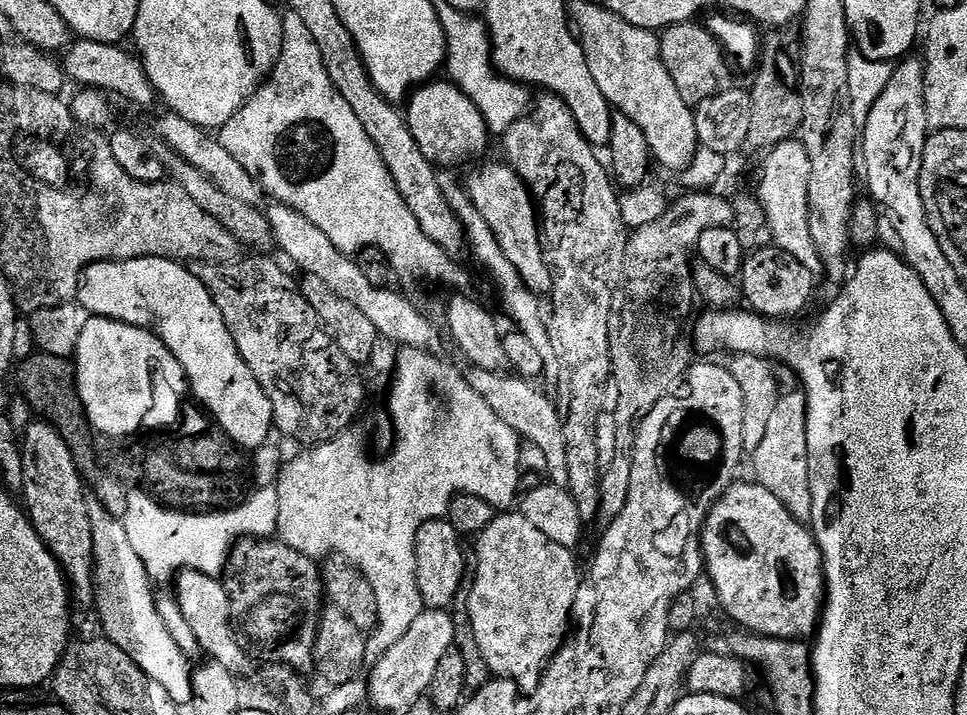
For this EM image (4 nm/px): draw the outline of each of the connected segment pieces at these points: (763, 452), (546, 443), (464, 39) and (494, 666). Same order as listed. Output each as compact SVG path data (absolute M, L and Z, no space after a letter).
M803 391L788 392L779 397L774 406L774 411L767 423L766 434L758 445L758 450L751 453L752 468L756 471L755 483L761 484L770 495L778 498L786 510L801 522L812 519L812 499L810 498L810 466L808 465L808 447L806 446L806 418L808 417L808 403Z
M478 367L467 373L468 385L480 395L487 404L506 422L506 426L520 435L521 441L534 443L546 454L547 479L559 488L568 487L568 463L566 462L566 434L564 422L557 405L552 404L536 389L535 383L529 382L515 374L487 372Z
M446 2L436 4L446 41L446 72L451 83L458 85L488 124L489 133L503 134L514 122L522 119L530 108L529 89L501 74L492 58L490 33L483 21L475 15L459 12Z
M516 510L497 514L490 526L486 526L486 530L475 537L474 549L477 552L477 564L474 567L476 577L473 578L472 589L468 592L466 624L473 630L482 658L488 663L489 673L505 682L513 680L521 693L531 694L540 684L544 669L556 655L556 635L563 630L564 623L569 623L570 609L574 606L574 598L582 579L581 573L576 573L576 560L572 556L565 558L563 584L556 573L556 559L562 552L561 545L542 534L542 530L530 526L530 522L526 522L526 518Z

